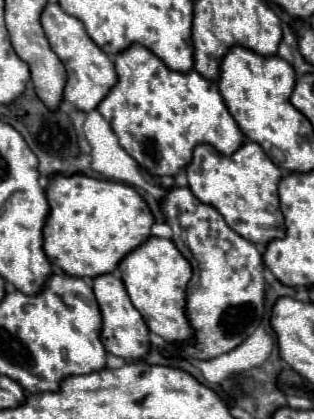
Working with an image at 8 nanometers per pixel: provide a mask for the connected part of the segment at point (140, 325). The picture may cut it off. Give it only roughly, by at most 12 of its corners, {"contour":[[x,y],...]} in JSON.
{"contour":[[120,274],[94,278],[102,342],[126,362],[144,358],[150,332]]}

